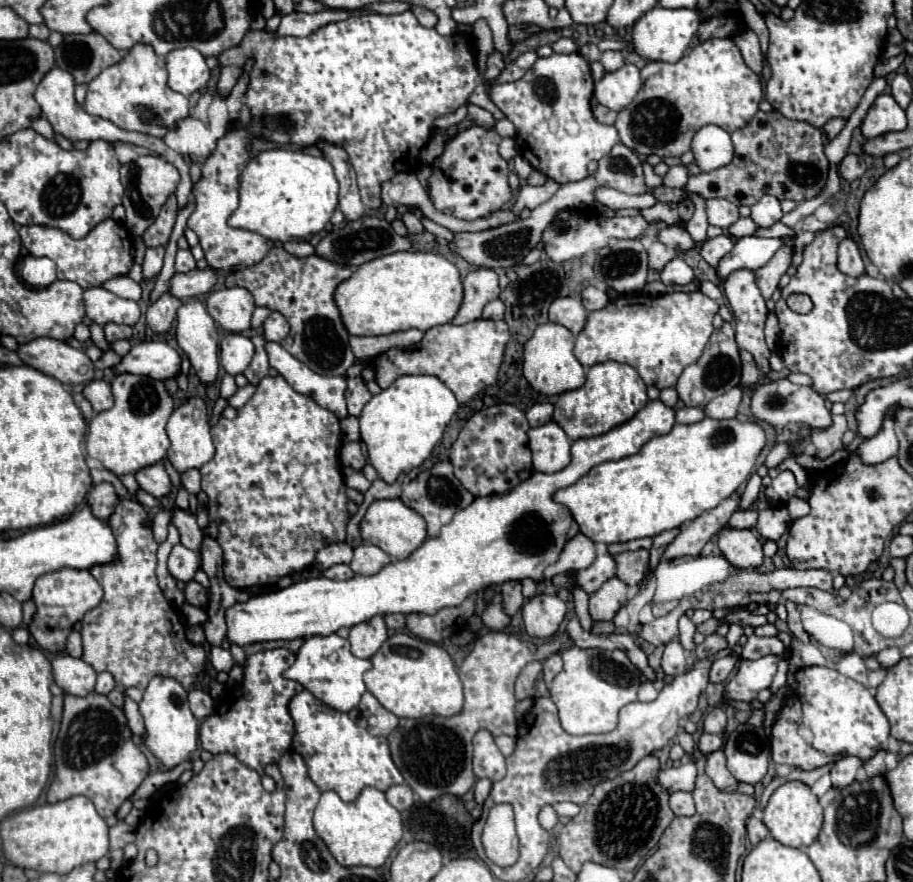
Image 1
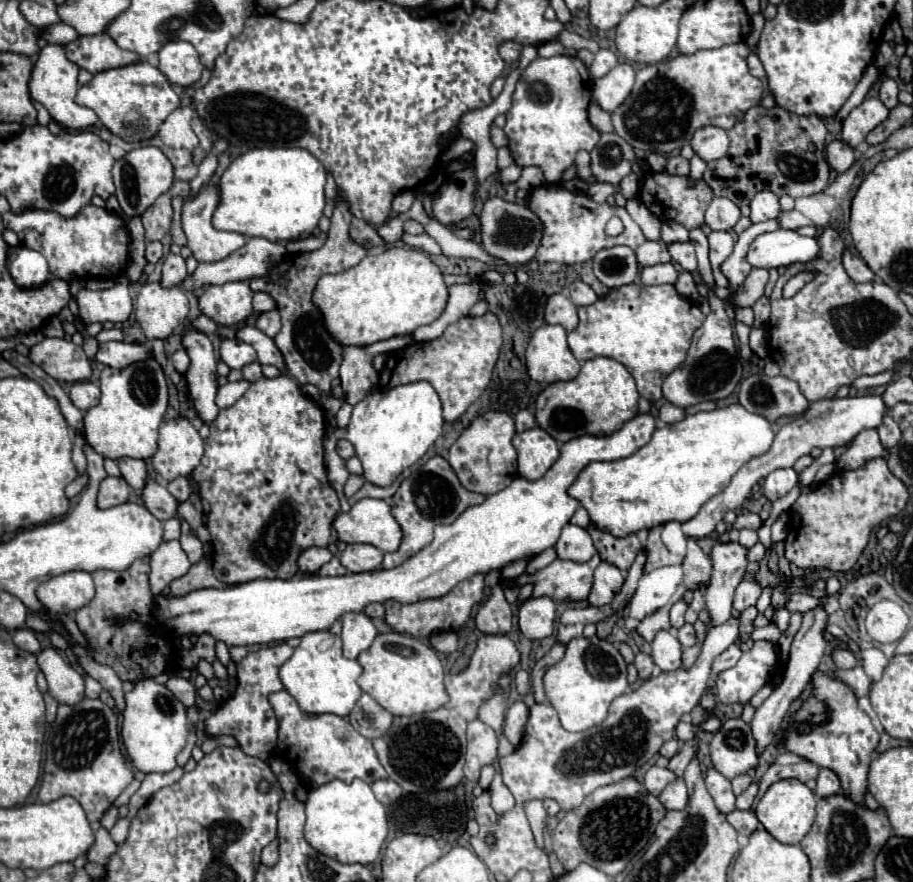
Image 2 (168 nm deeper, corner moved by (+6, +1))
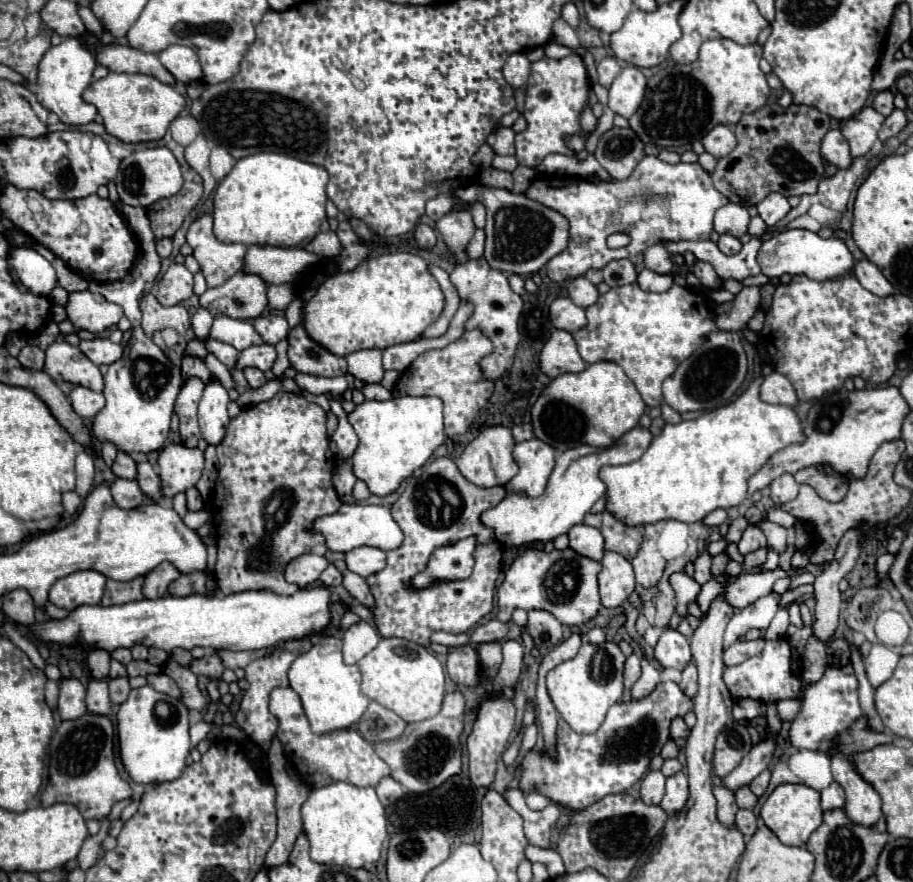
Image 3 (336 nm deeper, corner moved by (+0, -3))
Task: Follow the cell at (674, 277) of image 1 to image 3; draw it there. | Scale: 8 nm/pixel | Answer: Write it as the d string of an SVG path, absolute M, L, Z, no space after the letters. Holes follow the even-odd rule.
M643 268L637 274L637 284L645 292L667 292L673 286L673 278L669 274L657 274L653 270Z

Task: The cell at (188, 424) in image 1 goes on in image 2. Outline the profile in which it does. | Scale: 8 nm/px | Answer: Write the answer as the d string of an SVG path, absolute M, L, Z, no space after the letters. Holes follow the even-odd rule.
M179 416L179 418L167 420L159 428L159 450L153 456L153 468L167 482L171 482L177 476L189 476L203 458L203 446L205 446L203 438L187 418Z

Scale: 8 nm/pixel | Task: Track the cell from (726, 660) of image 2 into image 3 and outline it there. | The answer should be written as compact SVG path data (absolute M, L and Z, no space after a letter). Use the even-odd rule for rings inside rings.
M739 640L725 650L725 656L723 656L725 666L735 666L735 664L745 662L751 656L757 656L757 652L761 652L761 648L763 648L763 640L753 640L753 642Z

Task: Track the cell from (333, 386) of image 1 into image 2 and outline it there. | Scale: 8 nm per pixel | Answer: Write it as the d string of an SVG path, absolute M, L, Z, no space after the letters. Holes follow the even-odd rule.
M245 326L237 332L237 338L251 344L255 350L257 350L257 356L259 356L259 362L261 364L271 364L275 368L279 368L281 372L285 372L285 360L283 360L283 354L279 352L279 348L275 346L275 342L265 336L261 330L257 328L251 328L251 326Z

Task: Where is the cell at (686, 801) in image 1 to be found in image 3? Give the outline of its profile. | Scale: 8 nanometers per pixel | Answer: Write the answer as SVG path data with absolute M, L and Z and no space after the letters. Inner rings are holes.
M677 772L667 778L667 792L659 806L667 812L667 816L675 816L685 806L687 798L689 798L687 776L683 772Z

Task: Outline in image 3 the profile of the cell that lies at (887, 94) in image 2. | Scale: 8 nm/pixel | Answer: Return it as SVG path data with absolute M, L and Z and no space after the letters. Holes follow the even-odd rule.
M883 90L883 92L877 92L875 98L873 98L873 108L883 114L883 116L889 116L893 112L893 94L889 90Z

